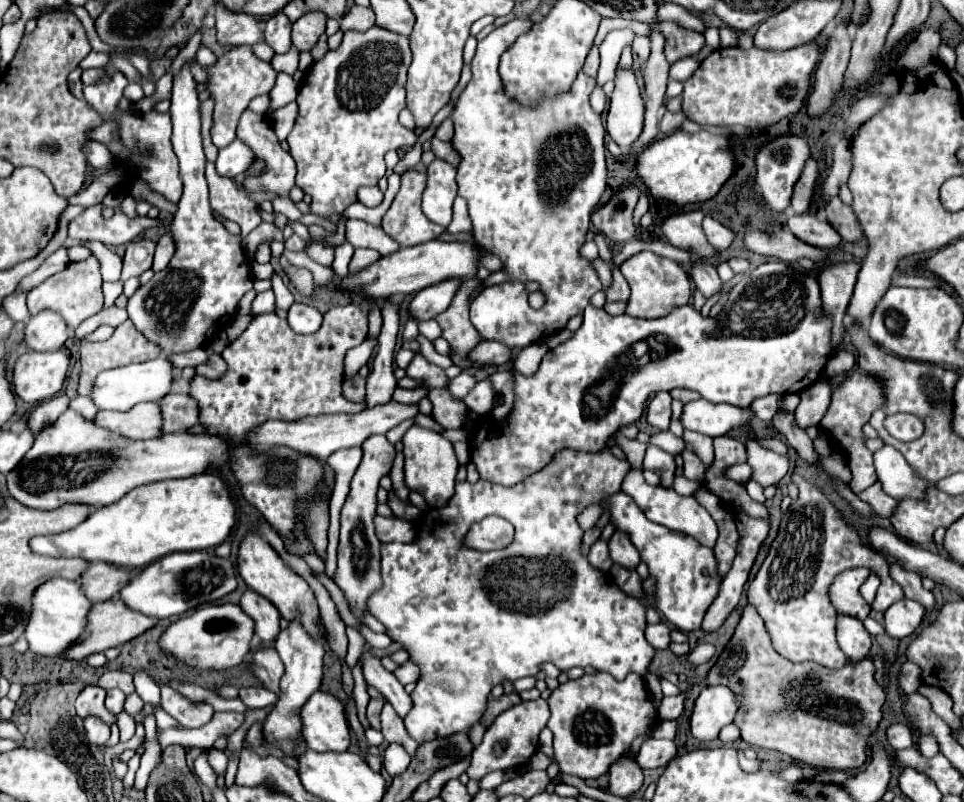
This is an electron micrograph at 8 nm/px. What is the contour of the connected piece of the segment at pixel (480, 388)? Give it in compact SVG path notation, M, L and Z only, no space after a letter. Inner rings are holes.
M484 379L477 382L467 396L458 399L465 403L471 411L484 415L493 409L495 397L496 392L492 389L490 381Z

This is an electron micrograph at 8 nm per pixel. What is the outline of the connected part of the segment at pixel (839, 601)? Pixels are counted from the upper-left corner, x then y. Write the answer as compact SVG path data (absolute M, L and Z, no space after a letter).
M844 571L830 585L830 601L838 613L854 615L864 621L870 613L870 605L860 595L860 585L868 579L870 571Z

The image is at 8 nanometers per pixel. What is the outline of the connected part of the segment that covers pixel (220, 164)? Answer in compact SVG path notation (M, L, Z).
M234 139L228 147L220 149L216 159L216 171L224 177L236 177L250 167L252 159L254 153L250 151L250 147L246 147L246 143L242 143L240 139Z

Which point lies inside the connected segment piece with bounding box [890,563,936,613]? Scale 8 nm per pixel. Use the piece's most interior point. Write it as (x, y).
(911, 584)

